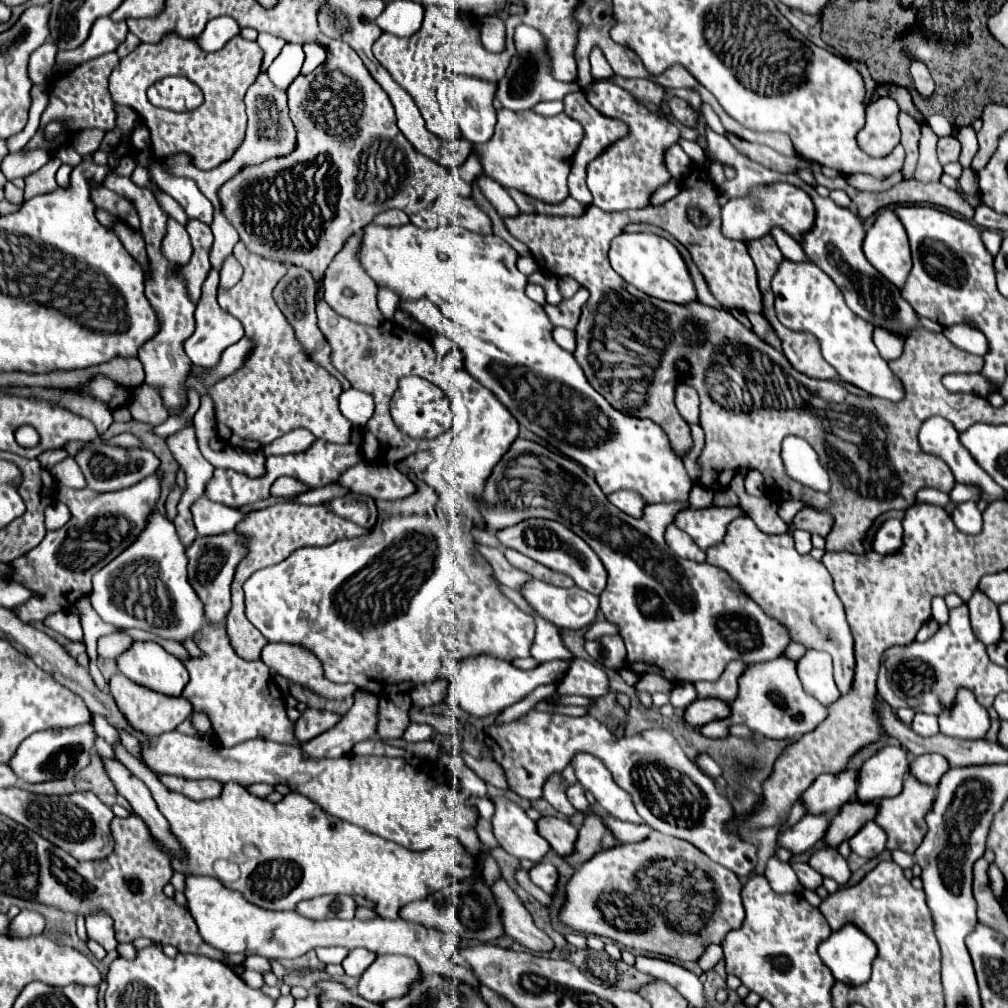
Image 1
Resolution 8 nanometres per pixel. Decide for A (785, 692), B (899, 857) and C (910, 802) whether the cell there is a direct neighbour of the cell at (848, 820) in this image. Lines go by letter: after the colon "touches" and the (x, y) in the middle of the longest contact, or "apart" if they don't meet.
A: apart
B: apart
C: touches (876, 811)

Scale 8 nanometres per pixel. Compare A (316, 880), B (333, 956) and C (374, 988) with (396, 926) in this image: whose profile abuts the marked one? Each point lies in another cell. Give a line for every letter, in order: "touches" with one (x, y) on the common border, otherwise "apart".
A: touches (239, 893)
B: touches (332, 945)
C: touches (404, 956)

